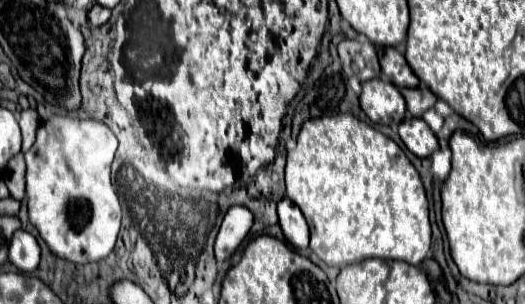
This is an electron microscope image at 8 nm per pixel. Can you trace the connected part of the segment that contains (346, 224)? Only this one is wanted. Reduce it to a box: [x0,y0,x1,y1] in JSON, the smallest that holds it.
[286,114,432,268]

